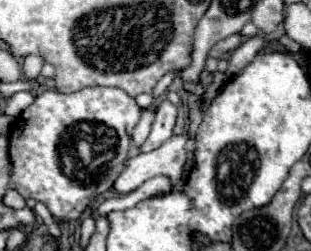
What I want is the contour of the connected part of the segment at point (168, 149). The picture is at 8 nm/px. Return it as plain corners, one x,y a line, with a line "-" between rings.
172,135
162,147
132,157
122,175
116,179
114,189
118,193
130,193
144,181
164,175
172,181
172,191
184,191
182,169
186,163
186,139
186,135

